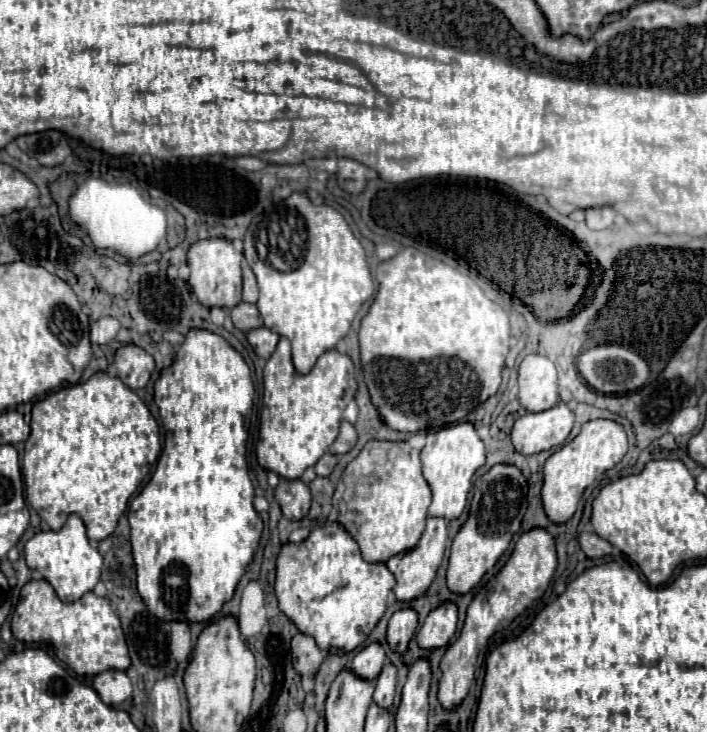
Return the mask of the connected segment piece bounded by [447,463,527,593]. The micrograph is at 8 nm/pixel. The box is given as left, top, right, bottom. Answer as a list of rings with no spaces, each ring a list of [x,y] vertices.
[[[497,463],[487,473],[477,477],[469,517],[457,531],[447,567],[447,585],[453,593],[471,591],[481,577],[497,563],[497,559],[509,547],[513,535],[517,533],[521,519],[527,509],[527,479],[519,467]]]

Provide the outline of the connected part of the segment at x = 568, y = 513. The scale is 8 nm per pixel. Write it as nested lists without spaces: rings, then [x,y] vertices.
[[[611,419],[587,421],[581,427],[579,435],[573,441],[565,443],[559,451],[555,451],[545,463],[541,499],[549,519],[553,519],[555,523],[563,523],[571,519],[585,487],[589,487],[601,473],[615,467],[621,461],[621,457],[627,453],[627,449],[629,449],[627,433],[621,423]]]

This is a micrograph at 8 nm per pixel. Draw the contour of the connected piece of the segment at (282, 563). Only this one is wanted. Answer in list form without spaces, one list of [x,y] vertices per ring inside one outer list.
[[[335,521],[311,529],[309,537],[301,543],[285,543],[275,563],[275,595],[281,611],[305,635],[313,635],[323,651],[353,651],[361,645],[387,609],[387,597],[395,587],[395,577],[385,563],[369,563],[361,557],[357,541]]]

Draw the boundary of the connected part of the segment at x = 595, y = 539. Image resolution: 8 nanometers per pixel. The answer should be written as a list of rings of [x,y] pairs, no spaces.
[[[581,533],[579,535],[579,545],[585,551],[585,555],[593,557],[593,559],[605,557],[613,551],[613,545],[609,541],[605,541],[603,537],[599,537],[597,533]]]

